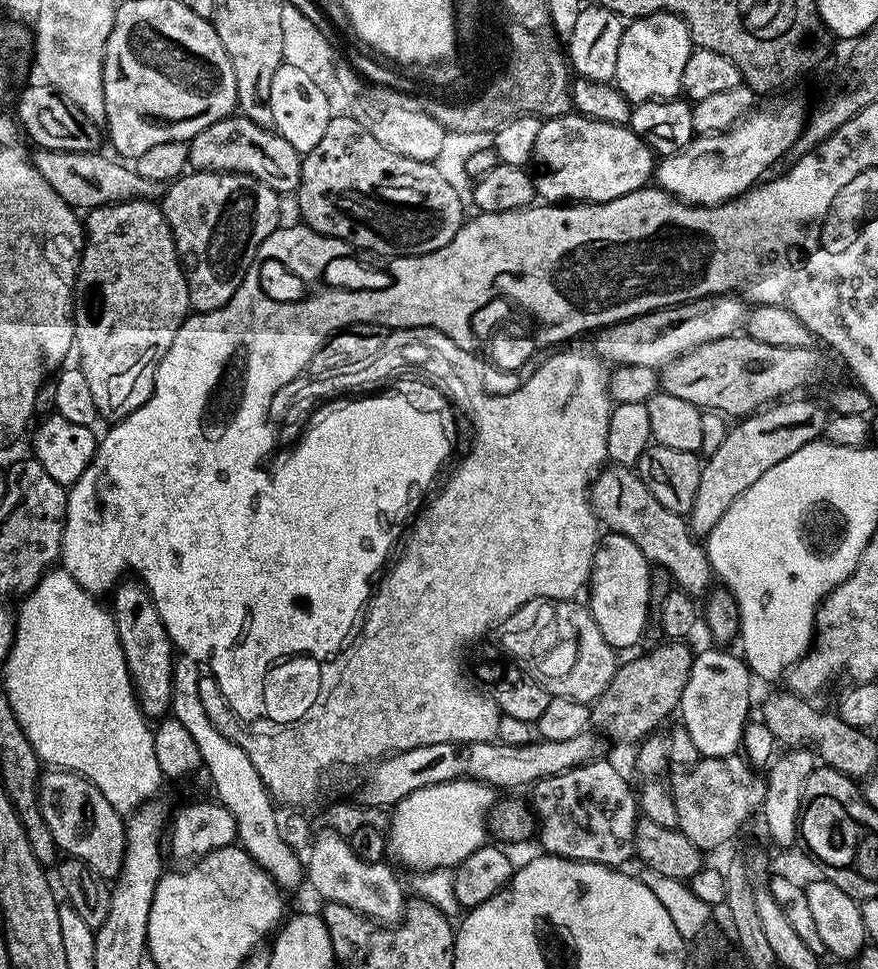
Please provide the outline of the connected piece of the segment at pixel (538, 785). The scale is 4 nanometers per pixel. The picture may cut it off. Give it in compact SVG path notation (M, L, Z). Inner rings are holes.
M605 758L580 764L565 772L547 776L531 785L530 807L538 825L538 841L549 856L561 856L578 862L605 864L607 868L620 868L634 856L632 836L636 833L638 796L628 780Z

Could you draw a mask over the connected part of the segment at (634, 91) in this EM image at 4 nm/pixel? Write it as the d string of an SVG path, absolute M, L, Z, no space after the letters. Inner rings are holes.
M655 12L639 16L625 27L622 42L618 45L618 70L614 81L634 106L651 100L670 100L682 92L682 70L690 58L694 45L686 22L672 12Z

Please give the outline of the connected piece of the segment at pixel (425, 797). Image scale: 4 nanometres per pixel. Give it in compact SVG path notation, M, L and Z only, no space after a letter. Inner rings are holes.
M461 778L442 782L438 786L422 786L422 790L414 790L414 794L406 794L391 809L392 829L387 829L386 839L388 852L400 864L408 868L417 868L417 873L432 872L436 868L455 869L456 865L470 858L474 850L489 843L488 813L498 799L497 789L480 780Z

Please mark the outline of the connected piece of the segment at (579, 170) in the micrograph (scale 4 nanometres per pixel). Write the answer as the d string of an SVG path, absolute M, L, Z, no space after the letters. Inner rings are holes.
M567 114L545 119L538 130L538 138L531 159L536 164L534 179L536 195L544 202L587 202L601 204L614 198L636 192L645 187L654 176L654 153L650 145L631 128L611 124L589 116Z

